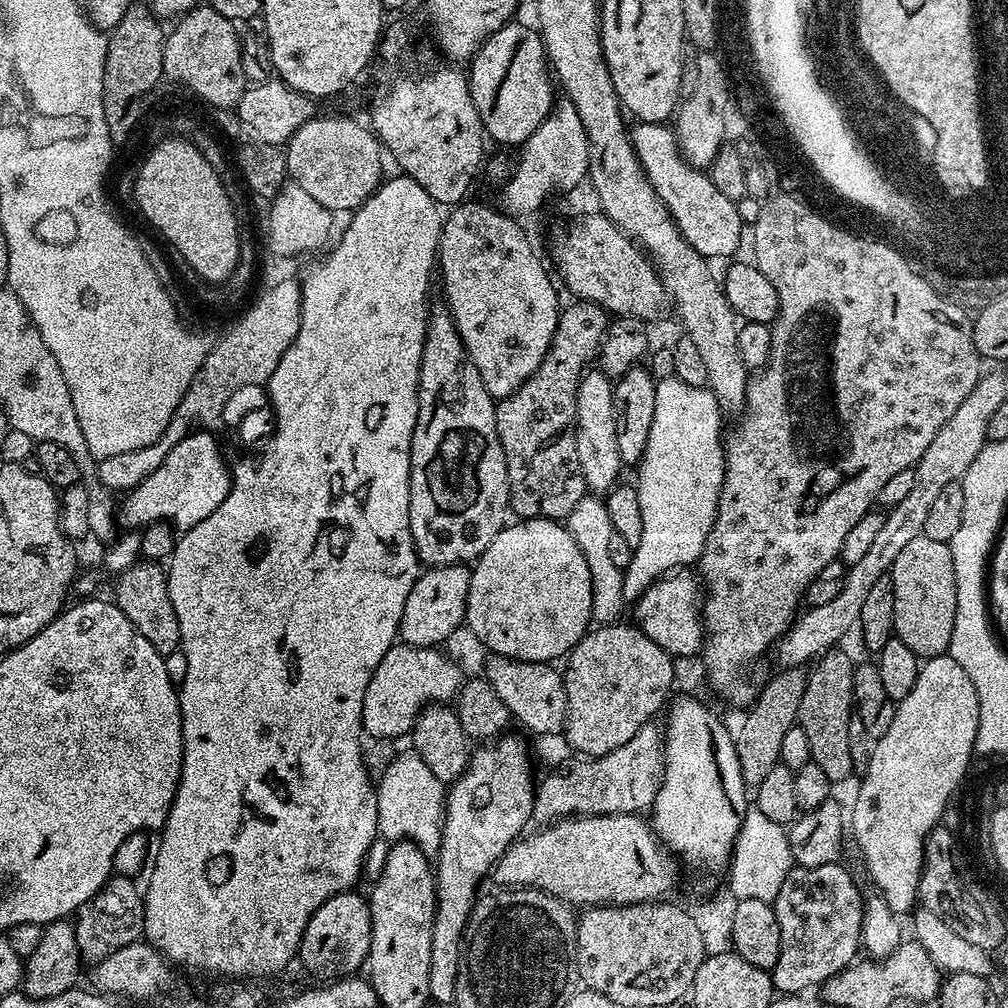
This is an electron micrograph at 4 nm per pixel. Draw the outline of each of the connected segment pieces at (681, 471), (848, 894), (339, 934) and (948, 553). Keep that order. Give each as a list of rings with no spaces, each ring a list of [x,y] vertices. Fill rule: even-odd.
[[[665,376],[657,383],[656,393],[654,394],[654,422],[650,422],[650,438],[646,442],[644,457],[640,459],[638,467],[635,469],[636,480],[634,487],[638,494],[638,506],[642,506],[642,542],[632,553],[630,566],[624,569],[624,599],[634,602],[647,588],[661,576],[671,573],[673,570],[683,569],[685,566],[692,566],[697,563],[706,546],[706,538],[716,521],[716,508],[720,504],[720,491],[724,485],[724,440],[722,432],[720,436],[720,416],[722,417],[722,406],[716,400],[711,388],[705,386],[686,386],[677,376]]]
[[[837,862],[826,866],[801,868],[793,866],[790,874],[786,874],[786,882],[782,882],[782,890],[778,890],[775,902],[778,930],[782,930],[782,946],[778,954],[778,962],[770,969],[772,986],[780,994],[804,994],[808,988],[819,989],[831,976],[836,976],[857,959],[862,948],[862,922],[864,921],[865,893],[860,893],[856,880]]]
[[[356,890],[337,892],[335,896],[331,896],[329,900],[322,902],[322,906],[318,906],[318,910],[314,910],[314,914],[302,934],[302,942],[298,953],[299,963],[304,963],[306,971],[321,976],[321,981],[331,982],[348,978],[359,973],[356,972],[359,968],[361,971],[365,967],[370,942],[372,941],[372,919],[370,918],[367,899],[363,895],[360,897],[358,893],[359,891]]]
[[[923,534],[910,538],[898,558],[894,558],[890,575],[894,594],[892,631],[895,639],[906,642],[906,646],[910,646],[910,650],[921,658],[945,655],[954,634],[956,617],[956,579],[951,547],[934,542],[934,538]]]

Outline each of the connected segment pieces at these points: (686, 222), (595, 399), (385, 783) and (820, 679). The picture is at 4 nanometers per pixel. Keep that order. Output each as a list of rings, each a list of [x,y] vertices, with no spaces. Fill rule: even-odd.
[[[640,122],[635,126],[637,128],[633,127],[630,135],[636,157],[658,198],[662,198],[666,210],[670,210],[684,240],[690,242],[690,246],[694,246],[694,250],[705,258],[734,255],[740,248],[740,239],[746,236],[746,225],[738,214],[736,201],[726,198],[726,194],[714,186],[707,171],[683,159],[677,148],[676,133],[667,123]]]
[[[592,368],[580,380],[578,388],[575,446],[584,485],[594,494],[610,492],[619,481],[619,472],[624,468],[621,455],[618,454],[617,420],[614,414],[612,385],[613,381],[600,369]]]
[[[407,750],[396,756],[384,768],[376,784],[378,798],[378,832],[388,842],[411,840],[429,858],[440,851],[440,829],[444,822],[445,785],[430,771],[430,766],[422,762],[415,751]]]
[[[829,650],[811,665],[806,676],[798,723],[810,741],[812,763],[822,766],[826,778],[840,782],[853,775],[850,758],[850,718],[854,714],[854,660],[841,650]]]

